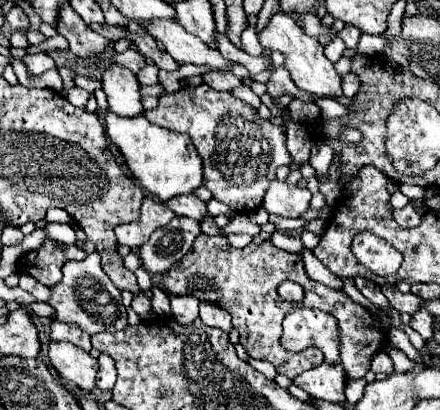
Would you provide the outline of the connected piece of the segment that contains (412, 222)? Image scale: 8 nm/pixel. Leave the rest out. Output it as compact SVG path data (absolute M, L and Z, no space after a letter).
M408 202L402 210L394 210L394 220L402 226L402 228L412 228L418 226L422 220L422 212L418 212L412 202Z

